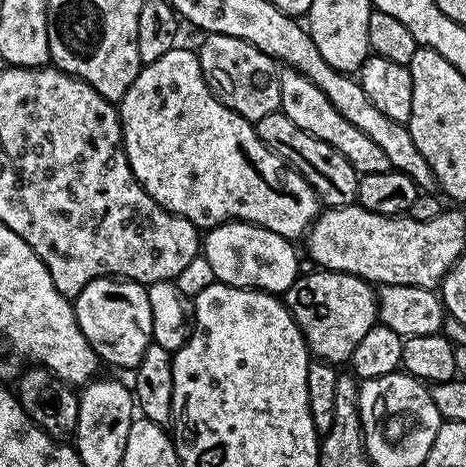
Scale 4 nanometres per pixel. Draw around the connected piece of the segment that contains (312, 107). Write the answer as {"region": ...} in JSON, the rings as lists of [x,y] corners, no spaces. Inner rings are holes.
{"region":[[[289,68],[279,73],[278,79],[280,80],[281,113],[286,114],[288,120],[296,124],[296,128],[316,136],[316,140],[324,140],[324,144],[332,144],[332,148],[336,148],[336,152],[340,152],[340,156],[344,156],[344,160],[348,160],[348,164],[356,168],[358,175],[391,170],[388,155],[370,137],[364,136],[364,132],[356,128],[356,124],[348,124],[348,120],[344,120],[344,116],[336,112],[336,108],[332,106],[332,100],[328,100],[328,96],[324,96],[324,92],[316,84],[312,84],[312,80]]]}

